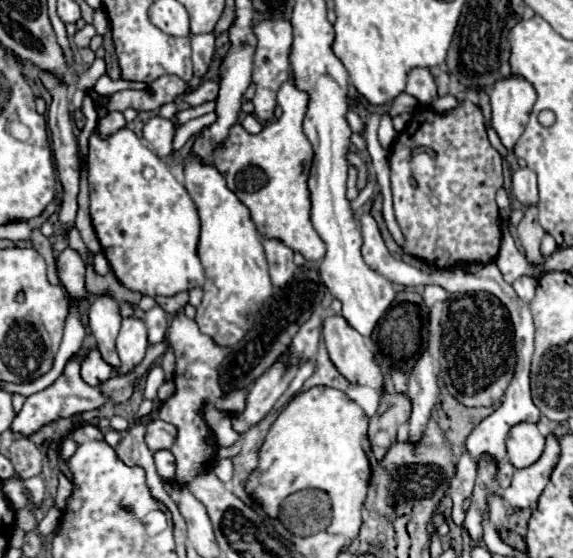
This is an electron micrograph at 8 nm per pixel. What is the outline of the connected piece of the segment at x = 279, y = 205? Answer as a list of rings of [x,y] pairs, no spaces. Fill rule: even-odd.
[[[290,74],[288,84],[280,88],[280,104],[284,110],[282,118],[266,124],[260,134],[250,134],[242,124],[234,124],[228,132],[228,138],[222,144],[218,144],[218,148],[212,150],[212,162],[226,176],[228,188],[240,198],[242,204],[248,206],[252,220],[262,236],[278,238],[288,248],[300,252],[306,260],[318,262],[326,254],[326,244],[322,244],[322,238],[318,236],[318,232],[314,232],[310,220],[310,190],[306,180],[310,176],[310,160],[314,160],[314,150],[310,148],[310,142],[302,132],[302,116],[306,114],[306,100],[310,100],[310,96],[294,88],[294,74]]]

